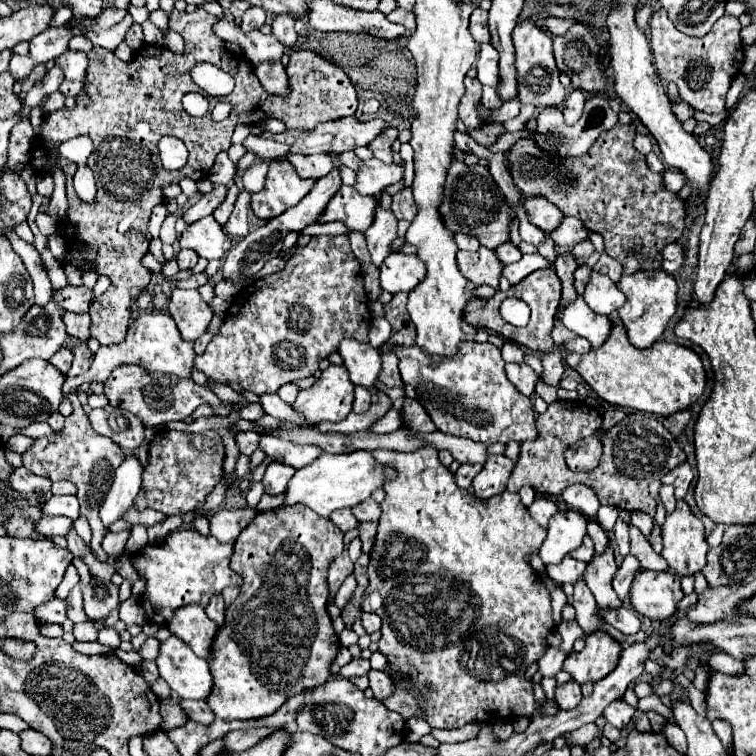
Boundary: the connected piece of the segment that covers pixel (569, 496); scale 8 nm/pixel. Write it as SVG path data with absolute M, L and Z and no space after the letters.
M579 483L579 485L571 485L569 489L565 489L565 493L561 495L565 503L569 503L575 511L585 513L587 517L595 517L601 503L599 503L599 495L595 489Z

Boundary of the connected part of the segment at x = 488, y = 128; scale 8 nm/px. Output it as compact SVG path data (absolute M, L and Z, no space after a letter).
M500 123L488 124L477 129L467 130L471 137L474 138L476 142L479 142L480 145L489 149L502 135L505 133L504 127Z

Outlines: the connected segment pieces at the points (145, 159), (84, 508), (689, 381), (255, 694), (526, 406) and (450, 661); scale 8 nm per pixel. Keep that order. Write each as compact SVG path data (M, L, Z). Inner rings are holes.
M175 9L169 14L169 27L185 39L183 53L171 53L159 45L143 45L131 63L123 63L109 49L93 47L89 53L91 63L83 89L85 95L77 97L77 105L73 109L59 109L45 115L35 139L37 145L31 151L29 167L35 171L47 169L49 173L61 169L65 173L71 243L79 241L85 245L97 245L99 255L95 259L95 269L111 279L109 289L103 293L103 297L93 301L89 311L93 321L91 337L95 337L101 345L113 345L125 339L131 307L151 281L151 271L141 265L141 259L149 251L151 235L147 231L147 223L153 205L163 203L163 187L179 183L183 177L193 181L205 179L217 153L229 149L235 125L255 125L267 117L265 107L269 103L269 93L257 89L257 77L253 75L251 65L243 61L243 57L231 55L225 49L225 41L213 33L213 25L217 23L215 19L215 15L209 15L203 9L197 9L195 13L179 13ZM197 61L209 61L217 67L223 67L235 79L235 89L231 95L215 97L217 101L233 103L231 115L225 121L213 121L211 113L203 117L191 117L181 105L183 93L201 91L189 75ZM131 77L133 81L129 81ZM77 135L87 135L91 137L93 145L99 145L87 161L99 187L93 205L79 201L73 191L71 179L77 163L57 155L57 147ZM163 135L175 135L189 147L189 161L183 169L163 169L157 153L157 143ZM47 143L51 143L51 147L47 147Z
M69 393L67 399L71 401L71 405L75 407L73 413L65 419L65 427L59 433L51 433L49 437L43 439L35 439L35 445L29 447L23 453L23 467L27 467L31 473L35 475L43 475L51 481L73 481L77 485L77 499L81 503L81 515L85 515L91 523L91 531L93 531L93 551L99 553L101 561L107 561L107 553L101 549L101 541L107 535L105 525L99 519L99 505L105 499L105 493L109 493L111 485L113 485L113 477L115 477L115 469L121 465L121 461L125 459L125 453L121 447L117 447L117 443L113 443L109 437L99 435L97 431L93 431L89 417L85 415L77 393Z
M613 319L613 331L605 345L591 349L591 353L565 357L567 365L581 373L581 377L593 387L593 391L615 407L631 407L653 415L669 417L691 407L705 391L707 373L701 357L683 345L657 341L649 349L637 349L627 337L627 329L619 319Z
M301 503L259 511L253 523L241 531L235 541L231 569L243 577L243 585L239 597L225 611L225 625L215 637L213 657L209 659L213 693L207 703L219 719L233 721L273 715L289 697L329 681L331 665L341 643L327 613L327 569L331 561L343 553L343 549L343 531L335 527L331 519L317 515Z
M461 341L453 357L427 355L417 345L397 351L399 371L405 383L407 397L419 399L427 409L435 427L449 435L467 437L473 441L509 443L509 441L535 441L535 411L527 395L513 389L505 373L501 349L493 343Z
M431 445L421 447L419 451L413 451L413 453L375 449L373 455L377 457L377 461L381 461L381 465L393 465L399 471L399 477L397 477L397 481L389 481L389 485L383 487L387 497L381 503L383 513L381 513L379 531L377 531L379 543L375 541L371 561L369 561L369 571L367 571L369 573L369 587L365 589L365 595L363 595L363 611L373 611L383 619L383 627L381 627L383 637L379 639L379 651L389 659L391 667L397 669L399 673L403 673L407 679L411 679L413 685L419 691L423 691L425 699L427 699L427 707L421 707L413 699L413 695L401 683L395 681L395 693L393 693L393 697L389 697L385 701L385 707L401 713L401 717L405 717L405 719L411 719L419 709L423 709L427 715L427 723L431 727L439 727L439 729L459 729L471 721L493 725L495 721L507 721L507 719L515 719L521 715L523 717L537 715L539 709L537 709L535 699L533 699L533 685L523 675L525 675L527 667L531 667L531 663L537 663L545 655L545 651L549 649L547 635L555 629L555 621L553 621L553 611L551 611L549 589L539 581L539 577L535 575L535 571L527 559L539 551L541 543L547 537L547 531L541 525L537 525L537 521L533 521L529 511L521 505L519 495L505 491L497 497L481 501L471 491L459 489L455 485L455 477L449 473L449 469L445 465L441 465L441 461L437 457L437 449ZM425 685L435 687L435 693L431 697L425 691Z

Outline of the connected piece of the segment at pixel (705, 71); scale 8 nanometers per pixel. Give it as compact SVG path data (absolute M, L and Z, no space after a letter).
M655 7L655 13L649 23L651 29L651 51L653 63L663 83L675 81L679 95L695 109L703 113L723 113L725 95L741 69L743 63L743 41L741 41L741 23L737 17L723 15L705 37L689 37L675 29L669 17L661 7Z

